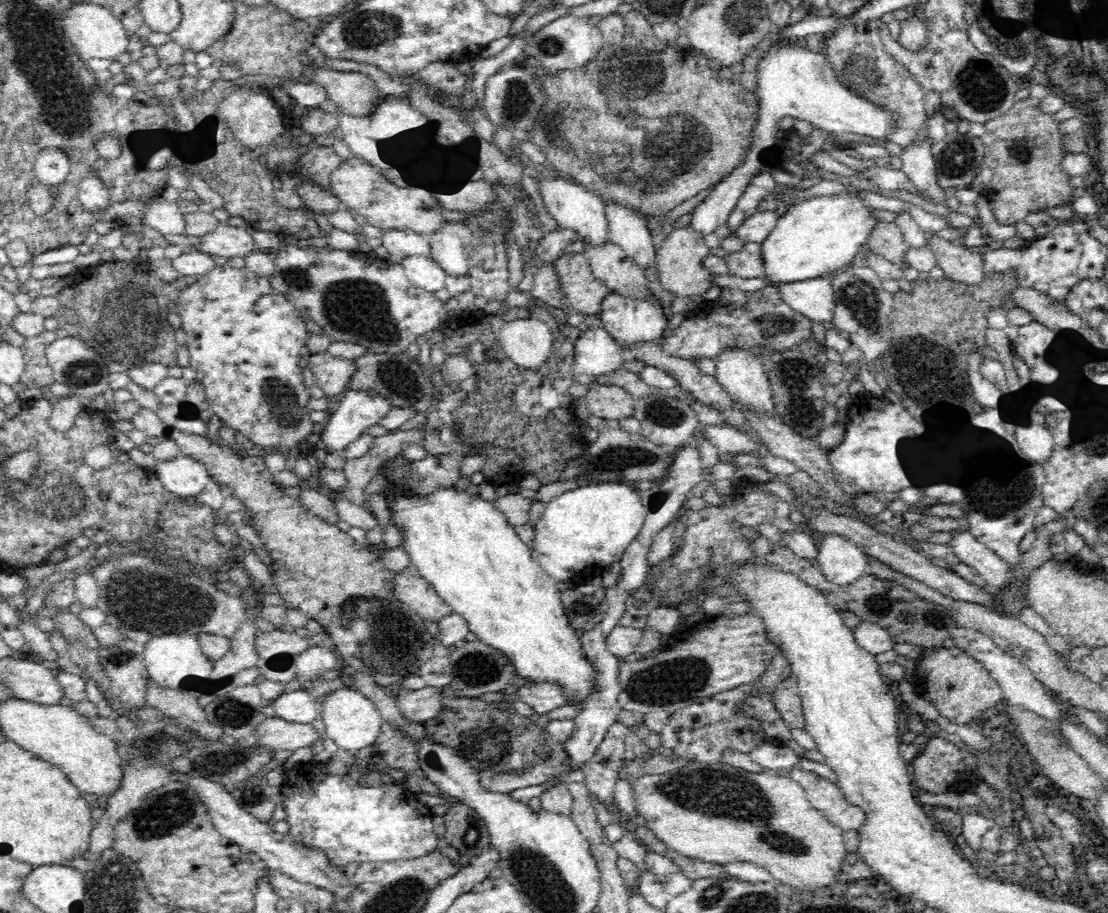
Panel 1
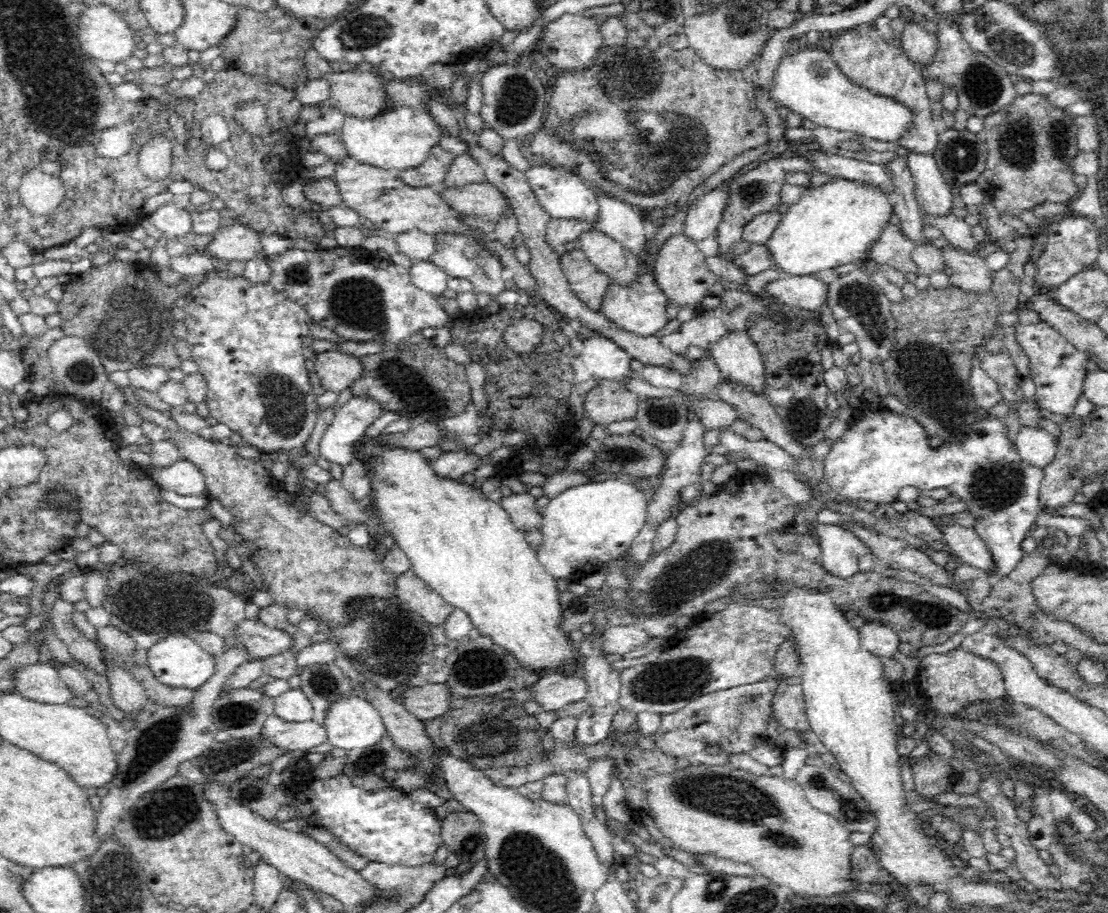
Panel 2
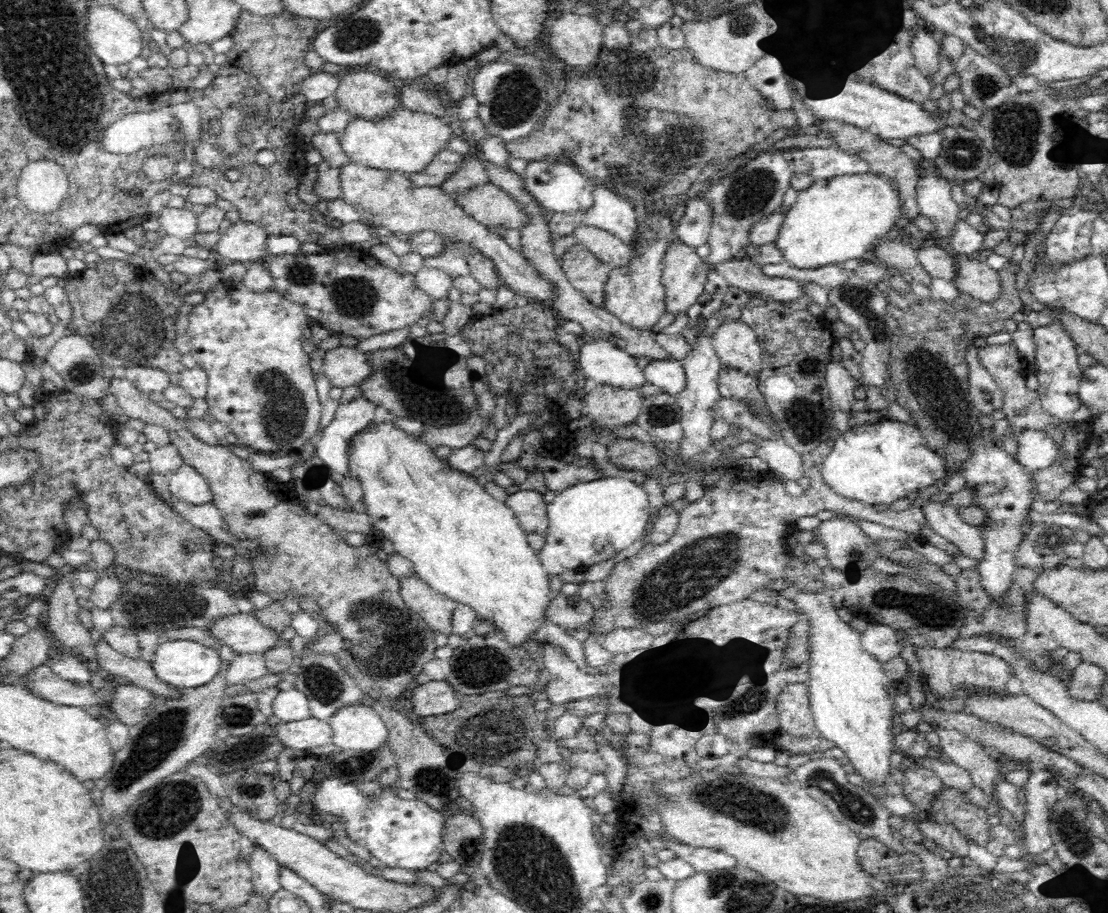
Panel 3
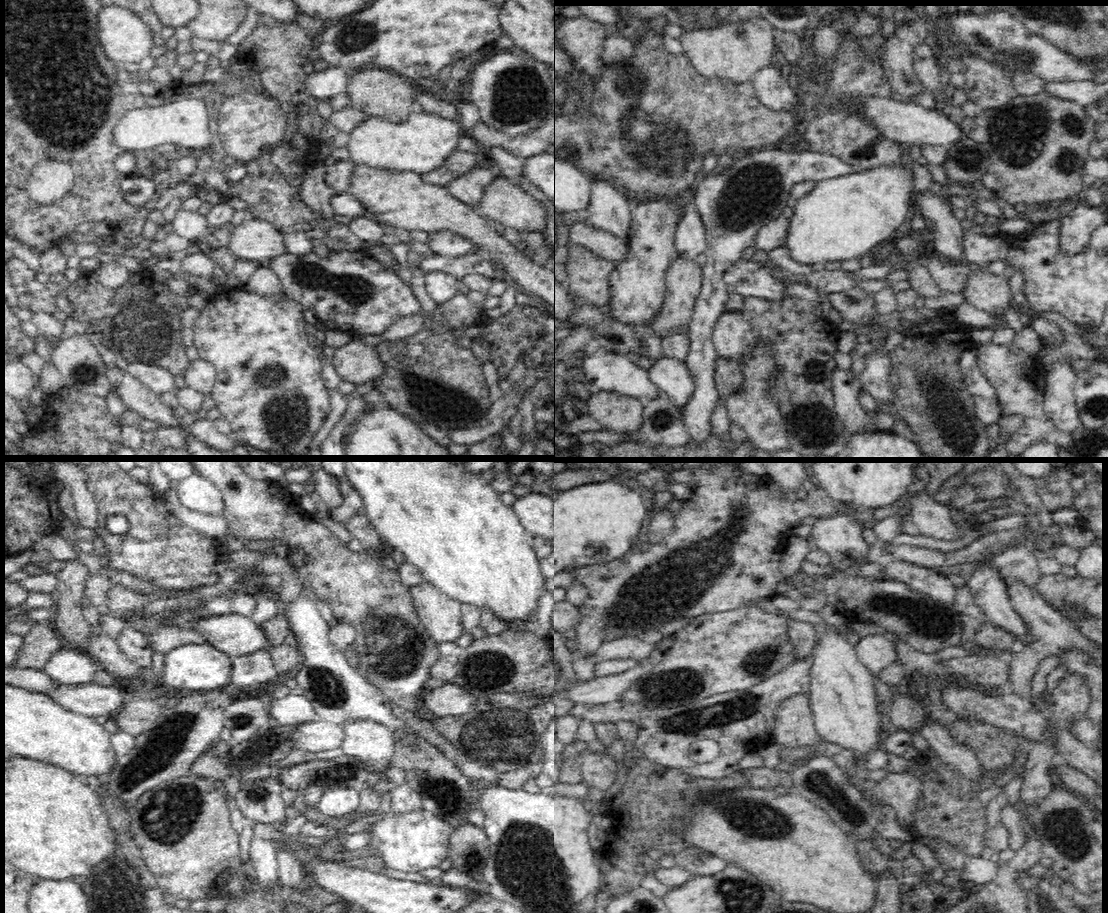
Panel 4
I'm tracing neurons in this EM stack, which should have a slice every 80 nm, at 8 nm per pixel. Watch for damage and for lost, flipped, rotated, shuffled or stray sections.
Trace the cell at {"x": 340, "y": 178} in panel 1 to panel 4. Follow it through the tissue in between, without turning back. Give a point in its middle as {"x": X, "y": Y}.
{"x": 397, "y": 199}

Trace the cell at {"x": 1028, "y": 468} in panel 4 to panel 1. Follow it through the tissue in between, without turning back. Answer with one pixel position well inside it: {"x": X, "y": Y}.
{"x": 1035, "y": 441}

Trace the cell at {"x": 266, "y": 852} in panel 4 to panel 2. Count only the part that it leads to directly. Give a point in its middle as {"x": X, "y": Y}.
{"x": 268, "y": 881}

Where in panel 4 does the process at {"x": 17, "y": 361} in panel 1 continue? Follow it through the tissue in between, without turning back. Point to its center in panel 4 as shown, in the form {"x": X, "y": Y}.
{"x": 16, "y": 379}

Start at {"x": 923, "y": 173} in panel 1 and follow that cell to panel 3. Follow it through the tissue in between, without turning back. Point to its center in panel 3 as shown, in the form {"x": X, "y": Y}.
{"x": 934, "y": 199}

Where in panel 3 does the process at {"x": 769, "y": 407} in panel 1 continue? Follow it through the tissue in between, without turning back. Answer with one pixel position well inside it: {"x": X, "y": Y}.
{"x": 737, "y": 345}

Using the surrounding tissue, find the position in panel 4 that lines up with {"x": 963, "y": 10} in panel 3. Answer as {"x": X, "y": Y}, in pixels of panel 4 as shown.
{"x": 964, "y": 16}

